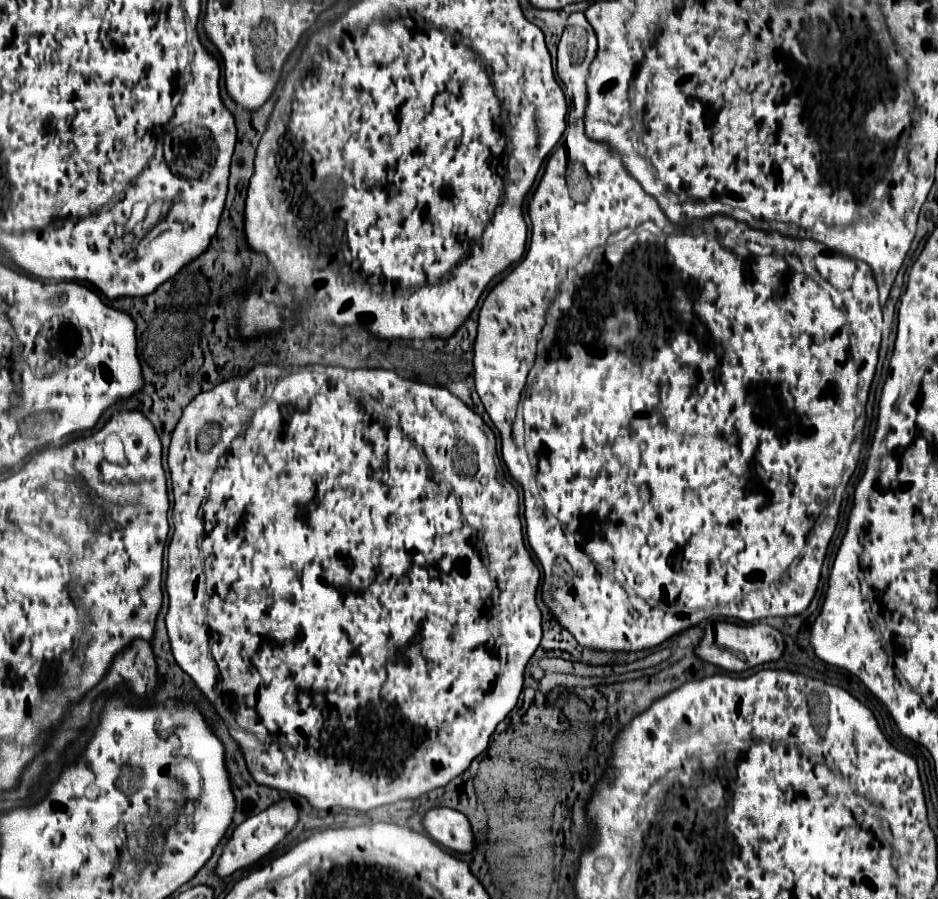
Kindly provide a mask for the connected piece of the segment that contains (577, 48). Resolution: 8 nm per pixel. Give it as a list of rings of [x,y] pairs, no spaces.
[[[575,12],[569,16],[565,32],[561,36],[559,42],[559,54],[557,54],[557,74],[561,78],[561,82],[565,84],[565,92],[571,98],[571,108],[569,108],[569,116],[571,116],[571,124],[581,124],[581,122],[573,122],[583,118],[585,108],[587,108],[587,90],[585,90],[585,82],[587,82],[587,74],[589,74],[589,64],[593,62],[597,52],[597,38],[595,32],[591,28],[591,24],[587,22],[583,12]]]

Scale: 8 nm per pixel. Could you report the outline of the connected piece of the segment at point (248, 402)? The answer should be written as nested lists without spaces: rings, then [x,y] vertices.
[[[273,364],[257,366],[249,374],[241,378],[225,380],[209,392],[201,392],[195,400],[185,408],[169,446],[169,470],[171,470],[171,486],[173,486],[173,536],[167,556],[167,580],[165,590],[169,596],[169,610],[165,616],[167,632],[171,640],[171,652],[177,664],[195,680],[199,690],[211,700],[217,714],[225,720],[231,736],[237,740],[247,768],[251,776],[269,788],[277,788],[281,792],[299,794],[307,798],[315,808],[355,808],[361,812],[373,810],[377,806],[393,804],[399,800],[419,798],[435,788],[443,788],[455,776],[465,772],[475,756],[479,756],[489,746],[489,736],[495,726],[505,720],[505,716],[515,708],[517,698],[523,688],[523,672],[541,642],[541,612],[535,604],[535,594],[539,586],[539,568],[533,564],[521,534],[519,520],[519,496],[513,484],[505,478],[504,470],[496,452],[496,437],[490,427],[477,416],[471,408],[467,408],[457,396],[453,396],[445,388],[429,386],[423,382],[407,380],[389,370],[349,370],[341,366],[293,366],[279,368]]]

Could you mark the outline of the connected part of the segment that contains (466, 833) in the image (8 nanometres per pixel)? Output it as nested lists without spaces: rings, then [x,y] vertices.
[[[433,808],[423,818],[425,830],[439,844],[455,852],[473,852],[475,836],[465,814],[451,808]]]

